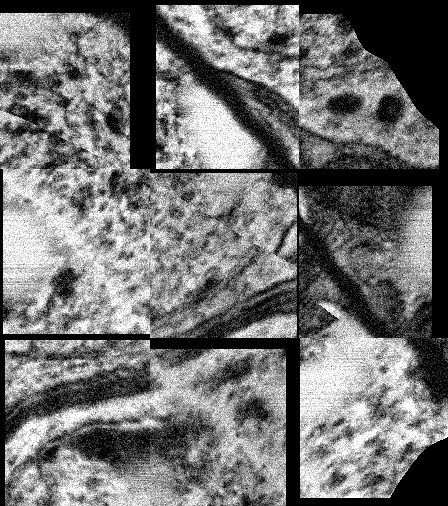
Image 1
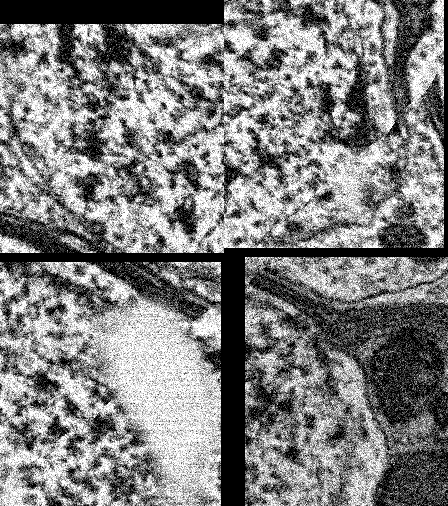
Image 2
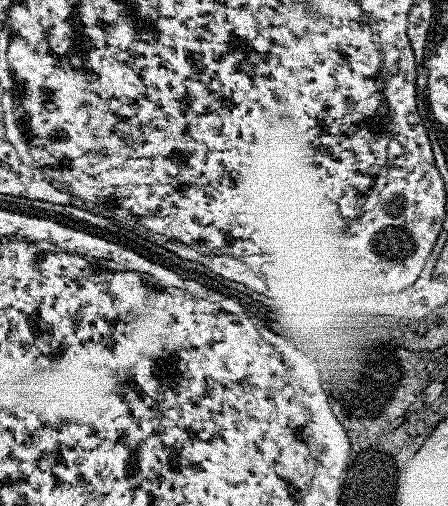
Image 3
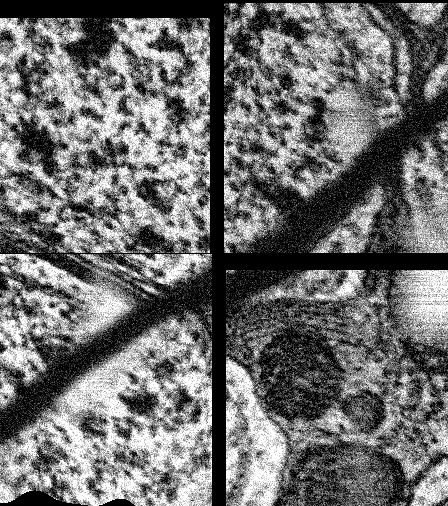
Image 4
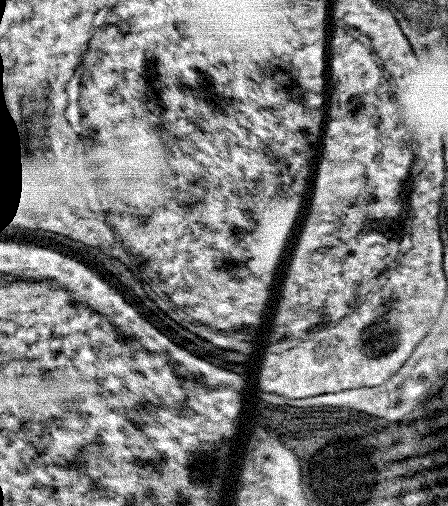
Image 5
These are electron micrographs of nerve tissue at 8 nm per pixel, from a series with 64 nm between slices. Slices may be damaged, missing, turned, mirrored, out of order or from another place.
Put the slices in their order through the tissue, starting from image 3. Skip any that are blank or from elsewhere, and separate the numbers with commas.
3, 5, 2, 4, 1

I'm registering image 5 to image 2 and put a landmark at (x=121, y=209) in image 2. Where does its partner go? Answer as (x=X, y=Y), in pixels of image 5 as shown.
(x=166, y=245)

